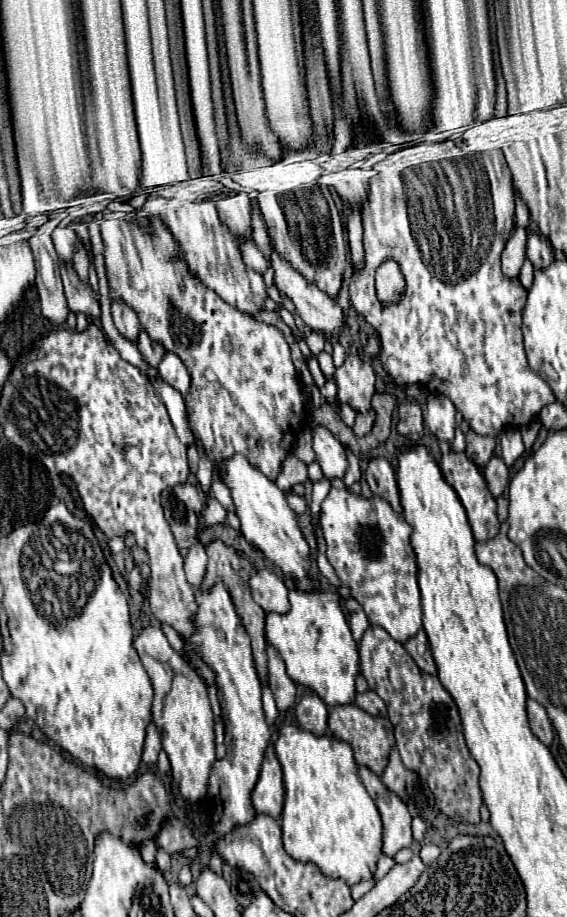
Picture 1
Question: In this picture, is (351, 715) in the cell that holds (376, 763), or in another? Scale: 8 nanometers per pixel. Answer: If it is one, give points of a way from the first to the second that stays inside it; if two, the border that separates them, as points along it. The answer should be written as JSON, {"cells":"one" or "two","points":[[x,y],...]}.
{"cells":"one","points":[[369,737]]}

